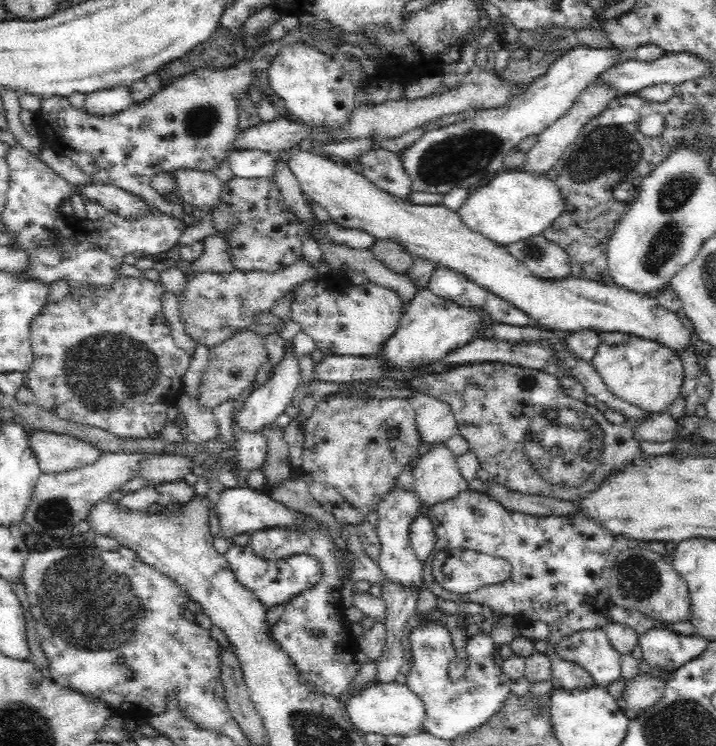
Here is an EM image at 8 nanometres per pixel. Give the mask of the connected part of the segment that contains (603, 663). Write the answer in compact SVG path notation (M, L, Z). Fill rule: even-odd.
M596 628L571 634L555 644L555 651L563 661L586 670L599 687L610 686L621 678L621 656L608 644L604 630Z

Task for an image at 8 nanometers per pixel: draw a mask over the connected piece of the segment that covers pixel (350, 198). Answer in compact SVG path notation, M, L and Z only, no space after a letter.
M298 147L287 151L284 159L302 192L314 204L322 206L338 227L362 229L381 241L400 245L414 260L427 260L438 267L464 274L470 282L514 305L544 330L592 331L599 335L622 333L662 344L678 358L692 344L692 332L675 312L658 304L656 295L640 296L614 284L606 286L572 276L566 280L537 277L504 246L464 226L457 212L443 204L432 205L427 201L414 204L398 200L343 161Z

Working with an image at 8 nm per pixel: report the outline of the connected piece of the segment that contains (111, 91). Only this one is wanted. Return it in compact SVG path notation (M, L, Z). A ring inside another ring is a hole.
M117 84L113 87L99 88L87 94L84 109L96 115L116 114L134 103L130 87Z

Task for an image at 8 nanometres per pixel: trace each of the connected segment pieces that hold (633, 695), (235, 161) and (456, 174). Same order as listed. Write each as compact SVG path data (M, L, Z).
M638 673L634 678L624 679L622 698L627 702L627 708L637 713L643 708L651 707L662 694L663 679L654 678L649 673Z
M233 148L228 153L228 168L238 178L262 178L268 177L273 171L273 164L278 157L272 153L254 149Z
M576 45L562 53L548 72L528 85L528 90L512 98L506 106L476 111L472 119L426 132L411 144L401 157L406 173L412 179L412 191L426 195L446 194L452 188L467 189L486 176L501 172L503 158L527 136L541 134L550 124L562 118L576 102L578 94L592 84L595 76L620 62L621 51L613 48L590 48Z

